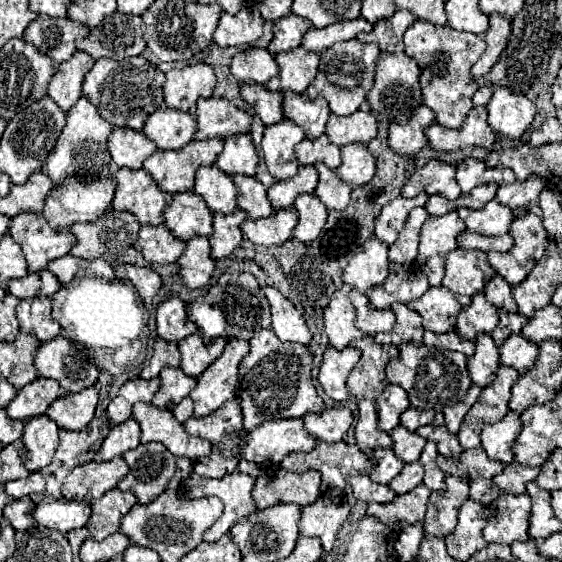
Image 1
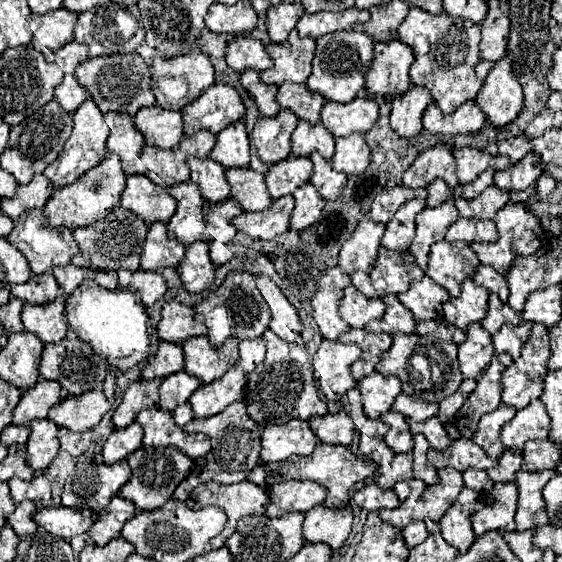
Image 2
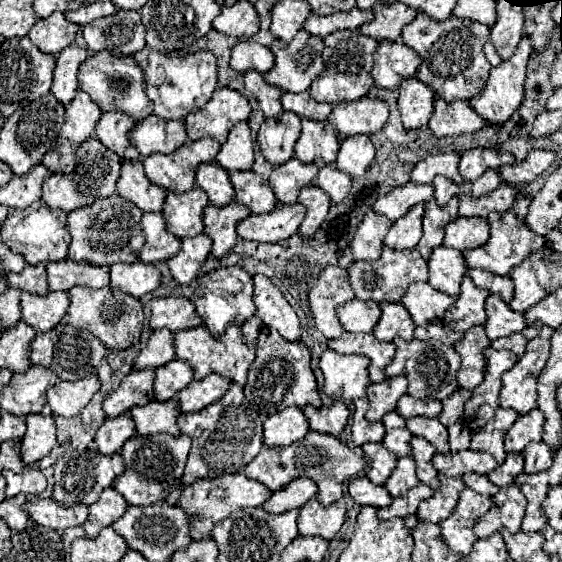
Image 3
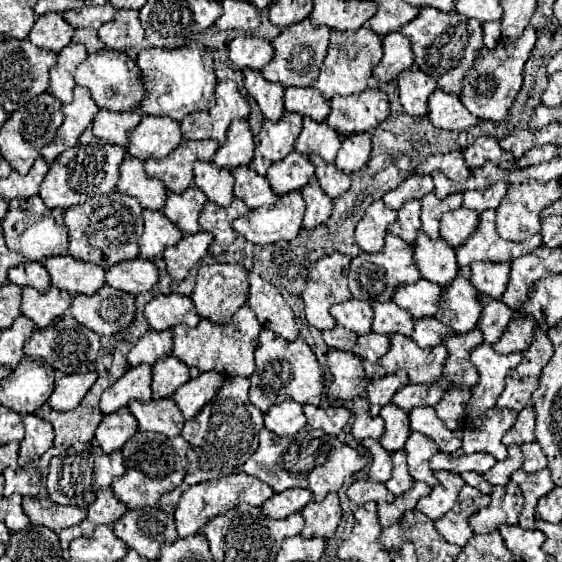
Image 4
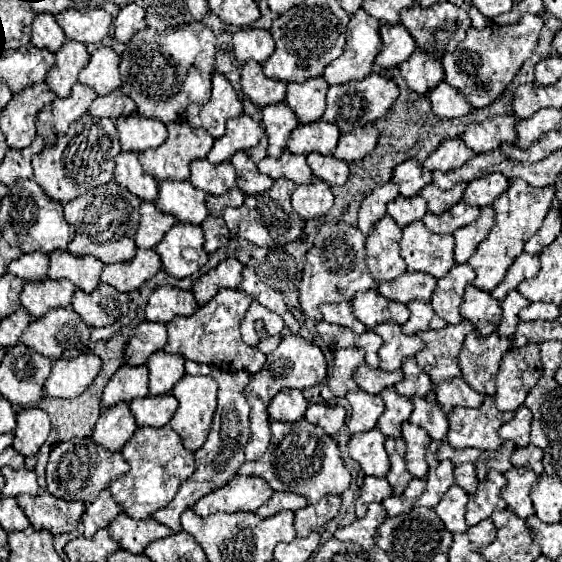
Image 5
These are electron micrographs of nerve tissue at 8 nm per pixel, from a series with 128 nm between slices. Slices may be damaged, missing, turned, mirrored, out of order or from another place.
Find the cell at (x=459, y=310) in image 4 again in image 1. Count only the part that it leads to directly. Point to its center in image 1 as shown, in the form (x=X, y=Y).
(x=480, y=318)

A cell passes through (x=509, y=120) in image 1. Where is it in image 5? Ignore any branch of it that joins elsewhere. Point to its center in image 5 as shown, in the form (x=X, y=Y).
(x=486, y=64)

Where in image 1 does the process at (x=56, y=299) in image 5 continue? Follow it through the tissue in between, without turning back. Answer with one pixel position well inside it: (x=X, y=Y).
(x=34, y=315)

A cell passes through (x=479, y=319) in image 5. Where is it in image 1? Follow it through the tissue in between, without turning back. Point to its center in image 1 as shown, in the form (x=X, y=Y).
(x=510, y=324)

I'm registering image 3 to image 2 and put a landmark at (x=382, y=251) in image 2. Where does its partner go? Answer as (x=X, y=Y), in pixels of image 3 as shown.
(x=387, y=257)

